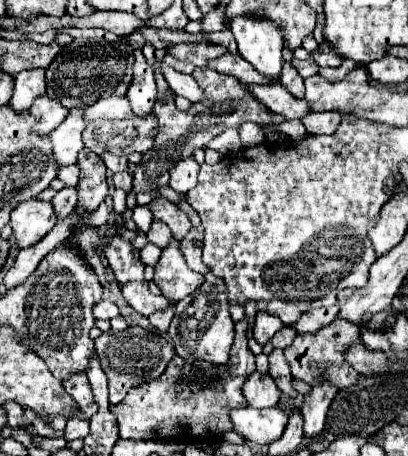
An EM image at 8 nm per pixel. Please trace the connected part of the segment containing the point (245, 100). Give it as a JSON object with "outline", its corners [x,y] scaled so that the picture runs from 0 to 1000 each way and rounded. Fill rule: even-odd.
{"outline":[[[480,149],[475,171],[485,189],[495,189],[505,215],[495,228],[471,228],[461,246],[446,246],[426,232],[426,206],[412,202],[392,228],[377,228],[377,250],[387,259],[387,298],[382,298],[382,325],[373,333],[358,333],[333,364],[328,377],[328,399],[324,399],[324,421],[368,421],[382,412],[397,412],[412,404],[417,390],[417,368],[446,351],[475,338],[480,325],[505,320],[525,298],[544,294],[554,281],[588,281],[593,268],[613,263],[627,268],[632,276],[662,276],[662,272],[686,272],[696,259],[686,250],[667,250],[632,224],[603,193],[598,180],[583,180],[574,167],[539,162],[520,149]]]}

